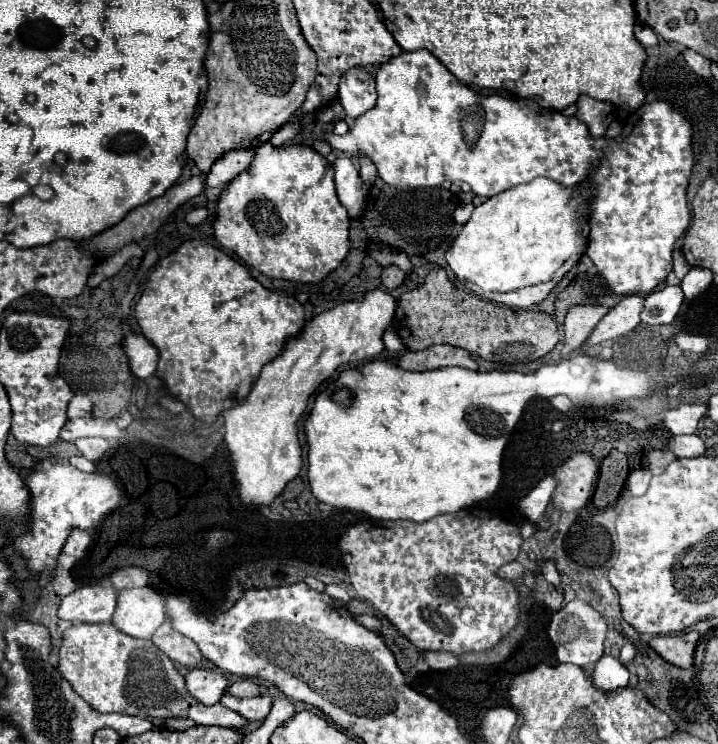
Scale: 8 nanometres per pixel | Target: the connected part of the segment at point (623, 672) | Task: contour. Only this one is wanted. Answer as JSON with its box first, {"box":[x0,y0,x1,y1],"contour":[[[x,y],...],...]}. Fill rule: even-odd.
{"box":[591,656,629,692],"contour":[[[601,656],[591,674],[593,688],[601,692],[615,692],[629,684],[629,670],[613,656]]]}

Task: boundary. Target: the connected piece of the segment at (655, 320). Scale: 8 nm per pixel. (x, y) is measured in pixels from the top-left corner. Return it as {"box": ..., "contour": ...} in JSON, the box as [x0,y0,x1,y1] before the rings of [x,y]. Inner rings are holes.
{"box":[641,286,685,324],"contour":[[[665,286],[649,296],[645,296],[645,308],[641,320],[645,324],[673,324],[677,318],[685,296],[681,286]]]}

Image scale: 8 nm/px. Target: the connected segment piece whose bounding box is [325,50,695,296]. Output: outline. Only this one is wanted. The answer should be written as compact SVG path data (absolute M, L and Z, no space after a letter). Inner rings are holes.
M415 50L415 52L401 52L399 56L393 56L389 62L385 62L383 66L379 66L377 70L377 76L375 76L375 82L377 82L377 104L375 108L371 108L369 112L365 112L363 116L355 118L355 124L353 128L345 134L345 136L335 136L333 132L325 132L325 138L327 142L335 148L335 150L343 150L347 152L349 156L357 156L359 152L363 152L365 156L369 156L373 160L373 164L377 166L377 174L387 182L387 184L393 184L393 186L399 186L399 188L431 188L431 186L439 186L443 184L445 180L449 182L455 182L455 180L461 180L461 182L467 182L471 186L471 192L475 196L485 196L485 198L491 198L491 196L497 196L499 192L505 192L507 188L513 188L513 186L519 186L519 184L527 184L535 178L551 178L555 180L557 184L563 184L565 188L573 188L573 186L579 186L581 182L589 182L591 186L591 216L589 216L589 226L591 226L591 232L589 232L589 240L587 240L587 256L593 260L593 264L597 266L599 274L607 280L609 288L615 292L615 294L649 294L657 284L661 284L667 274L671 272L671 254L673 254L673 248L675 248L675 242L685 234L689 222L691 222L691 210L687 206L687 186L689 186L689 178L691 178L691 172L693 172L693 166L695 166L695 154L693 154L693 126L691 122L679 112L675 110L671 104L667 102L647 102L643 104L637 112L635 112L635 118L631 122L631 130L629 134L621 136L621 138L607 138L607 136L601 136L601 138L595 138L589 134L589 128L587 124L583 124L581 120L577 120L575 116L563 116L561 112L555 112L555 110L543 110L541 106L537 106L533 100L525 100L525 98L503 98L499 94L481 94L469 86L465 86L463 82L459 82L431 52L427 50Z

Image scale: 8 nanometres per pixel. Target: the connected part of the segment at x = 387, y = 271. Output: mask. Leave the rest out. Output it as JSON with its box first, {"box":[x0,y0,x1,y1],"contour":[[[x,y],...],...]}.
{"box":[381,266,405,288],"contour":[[[385,266],[383,272],[381,272],[381,282],[387,286],[387,288],[397,288],[401,286],[405,280],[405,272],[399,268],[399,266]]]}

